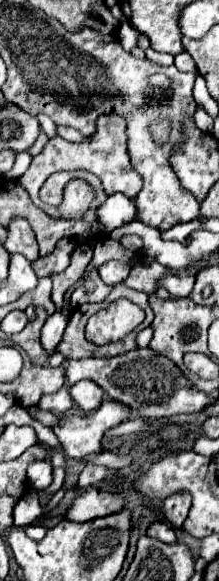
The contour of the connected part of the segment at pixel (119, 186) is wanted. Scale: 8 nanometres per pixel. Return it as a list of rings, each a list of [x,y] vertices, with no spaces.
[[[101,117],[97,133],[91,135],[89,139],[85,139],[83,143],[69,143],[69,141],[55,141],[49,139],[45,149],[33,157],[29,169],[21,175],[19,183],[29,191],[31,201],[41,207],[45,211],[45,203],[39,199],[39,189],[43,185],[43,181],[55,173],[55,171],[71,171],[71,169],[87,169],[95,175],[101,177],[103,187],[109,195],[113,193],[123,193],[127,197],[135,197],[139,193],[139,189],[143,187],[141,177],[131,169],[129,163],[129,155],[127,155],[127,147],[125,147],[125,125],[123,121],[119,121],[119,117]]]

